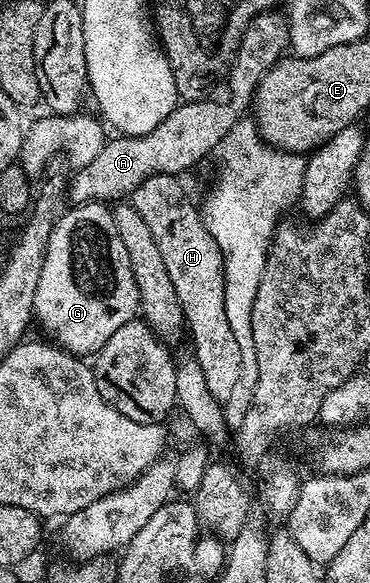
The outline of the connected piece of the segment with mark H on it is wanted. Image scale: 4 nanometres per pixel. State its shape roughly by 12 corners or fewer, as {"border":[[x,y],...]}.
{"border":[[172,175],[131,192],[167,266],[209,392],[232,396],[243,347],[225,259]]}

